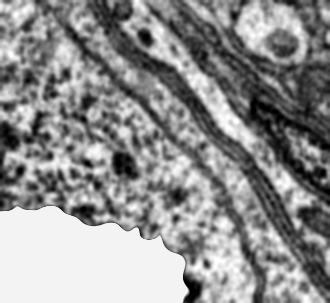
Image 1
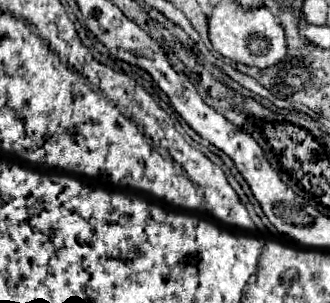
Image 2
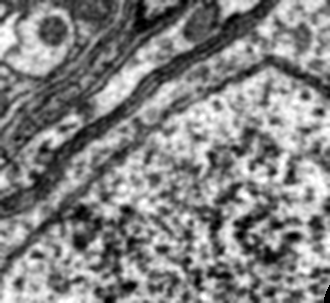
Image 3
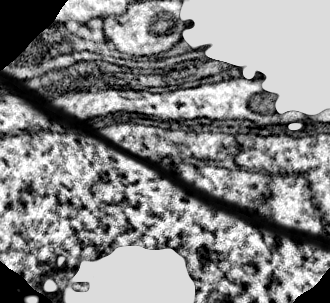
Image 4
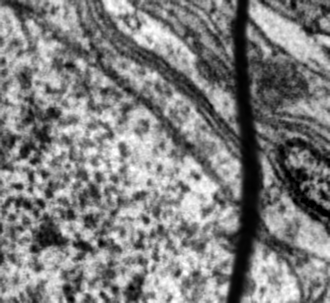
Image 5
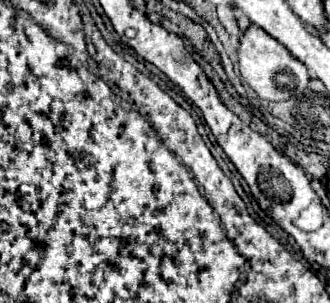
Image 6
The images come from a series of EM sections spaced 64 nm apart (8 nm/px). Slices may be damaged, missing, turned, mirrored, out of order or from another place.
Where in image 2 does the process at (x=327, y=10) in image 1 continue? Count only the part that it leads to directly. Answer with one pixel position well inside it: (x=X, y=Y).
(x=315, y=9)

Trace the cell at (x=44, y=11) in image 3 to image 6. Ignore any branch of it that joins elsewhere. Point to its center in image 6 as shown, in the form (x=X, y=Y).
(x=269, y=68)

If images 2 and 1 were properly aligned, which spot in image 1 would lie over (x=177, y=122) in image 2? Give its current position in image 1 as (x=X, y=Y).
(x=198, y=117)

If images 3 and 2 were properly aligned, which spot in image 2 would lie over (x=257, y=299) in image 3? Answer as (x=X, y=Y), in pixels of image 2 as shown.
(x=23, y=245)

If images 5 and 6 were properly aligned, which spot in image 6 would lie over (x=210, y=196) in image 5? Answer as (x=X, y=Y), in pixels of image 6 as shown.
(x=201, y=209)

